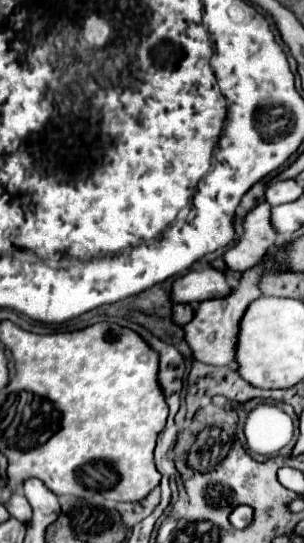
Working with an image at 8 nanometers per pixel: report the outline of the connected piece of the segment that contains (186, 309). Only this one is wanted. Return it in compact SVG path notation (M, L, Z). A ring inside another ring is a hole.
M174 304L172 312L174 312L172 320L174 320L176 324L184 326L184 324L194 316L194 306L192 306L192 304Z

